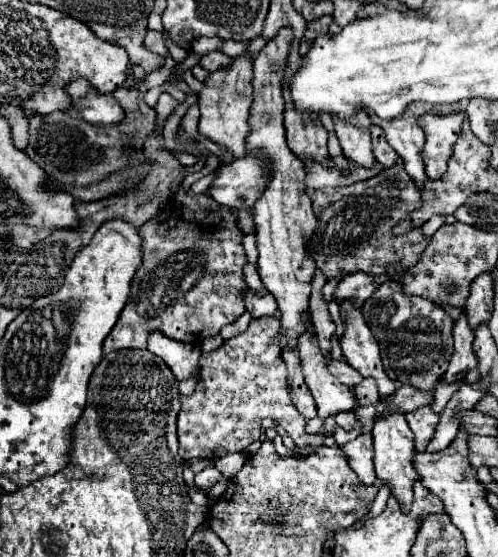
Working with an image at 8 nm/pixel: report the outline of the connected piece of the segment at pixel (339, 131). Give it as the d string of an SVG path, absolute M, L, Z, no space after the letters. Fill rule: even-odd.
M360 112L360 116L356 116L356 124L334 124L336 136L344 150L344 156L350 162L364 166L364 168L372 168L376 164L376 158L372 152L370 126L372 126L372 120L364 112Z

